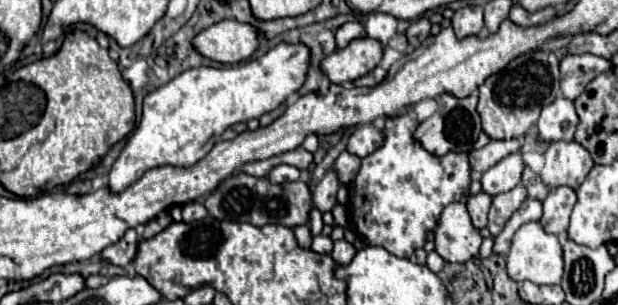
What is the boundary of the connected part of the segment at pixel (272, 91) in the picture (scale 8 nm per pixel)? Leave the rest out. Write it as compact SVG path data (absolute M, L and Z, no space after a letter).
M277 44L267 54L255 60L241 62L237 66L225 66L225 68L211 68L211 66L199 66L189 68L175 76L165 86L153 90L143 100L143 116L141 124L133 132L133 136L127 140L123 152L119 154L117 162L113 164L109 172L109 188L113 192L121 192L127 186L131 186L135 180L139 180L147 170L157 166L181 166L189 168L195 162L199 162L219 140L219 136L237 122L247 122L251 118L259 118L265 112L275 110L277 106L285 104L291 94L295 94L305 84L305 74L309 72L309 48L299 44Z

